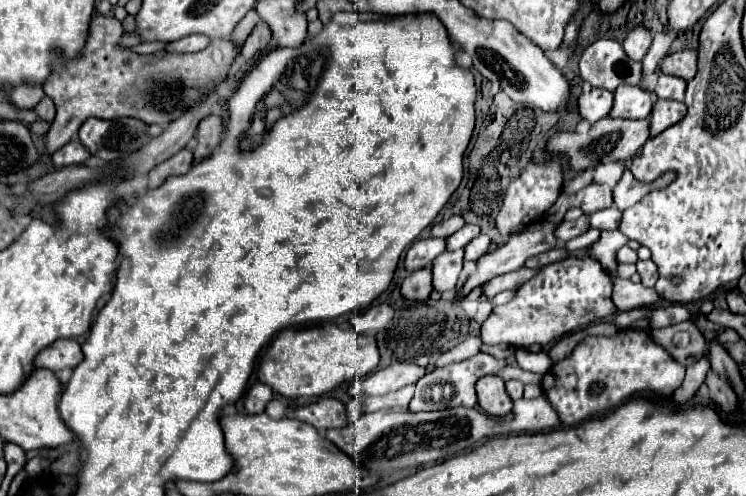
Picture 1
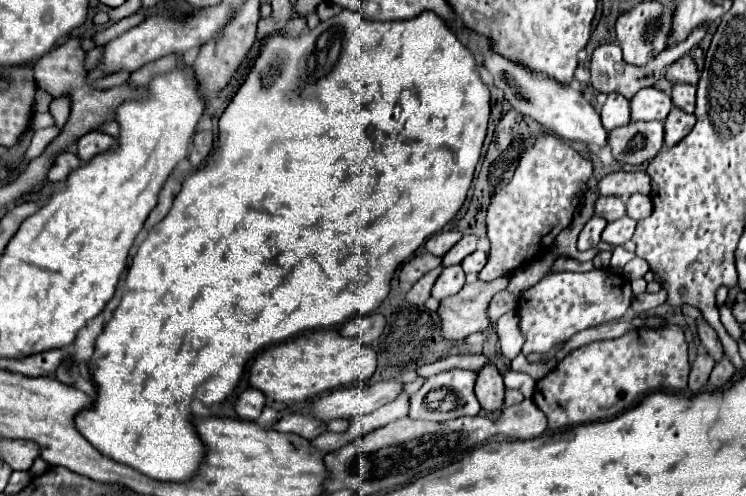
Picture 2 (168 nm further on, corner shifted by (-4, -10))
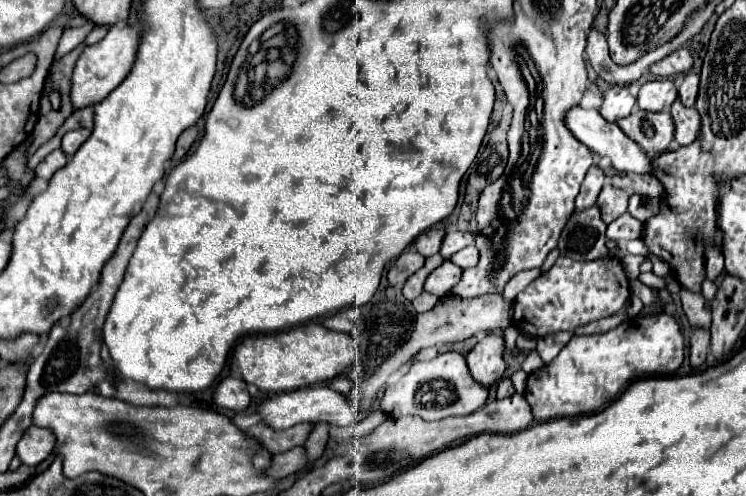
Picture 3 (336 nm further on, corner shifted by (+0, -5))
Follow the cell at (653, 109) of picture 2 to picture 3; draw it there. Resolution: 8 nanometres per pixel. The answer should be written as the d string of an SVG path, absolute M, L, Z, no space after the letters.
M650 81L638 93L638 107L646 111L668 111L676 99L678 87L674 81Z

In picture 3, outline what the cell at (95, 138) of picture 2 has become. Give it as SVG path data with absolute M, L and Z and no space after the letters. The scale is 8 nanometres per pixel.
M88 129L68 131L68 133L62 137L62 145L60 145L60 149L62 149L68 157L72 157L72 155L78 151L78 147L88 139L88 135L90 135Z

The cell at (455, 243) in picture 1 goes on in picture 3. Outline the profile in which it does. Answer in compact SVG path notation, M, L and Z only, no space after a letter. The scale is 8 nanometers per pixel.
M448 231L444 235L444 247L440 247L440 255L444 259L450 259L452 253L468 247L474 243L474 235L472 233L462 233L462 231Z

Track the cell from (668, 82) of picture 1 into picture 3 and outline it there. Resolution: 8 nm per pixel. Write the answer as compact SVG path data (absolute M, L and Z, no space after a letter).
M688 73L684 77L684 83L680 85L680 101L686 105L686 107L692 107L696 103L696 95L698 95L698 83L700 83L700 77L694 75L694 73Z

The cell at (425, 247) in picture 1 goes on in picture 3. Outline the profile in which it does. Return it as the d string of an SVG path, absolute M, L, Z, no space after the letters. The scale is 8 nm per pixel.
M404 251L404 253L392 263L392 267L388 269L388 275L386 275L386 277L388 277L388 283L390 283L392 287L406 283L406 279L408 279L412 273L416 273L422 265L424 265L424 257L422 257L420 253L416 253L416 251Z

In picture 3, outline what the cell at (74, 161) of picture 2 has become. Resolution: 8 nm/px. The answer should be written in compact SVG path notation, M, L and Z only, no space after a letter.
M56 149L56 151L52 151L52 153L46 155L46 159L34 169L34 173L36 173L36 177L50 179L50 177L52 177L58 169L62 169L66 163L68 163L68 157L66 157L60 149Z

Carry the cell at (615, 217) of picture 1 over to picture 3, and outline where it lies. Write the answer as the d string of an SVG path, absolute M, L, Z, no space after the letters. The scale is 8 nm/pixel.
M624 213L622 217L618 217L616 221L612 221L608 225L606 235L608 235L608 239L618 241L618 243L640 239L642 237L642 223L638 219L634 219L632 215Z

